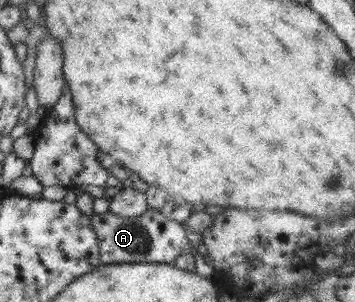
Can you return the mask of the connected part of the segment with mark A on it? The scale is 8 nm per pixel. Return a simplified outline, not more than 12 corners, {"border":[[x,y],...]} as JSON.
{"border":[[148,209],[91,216],[104,265],[173,264],[192,251],[183,223]]}

